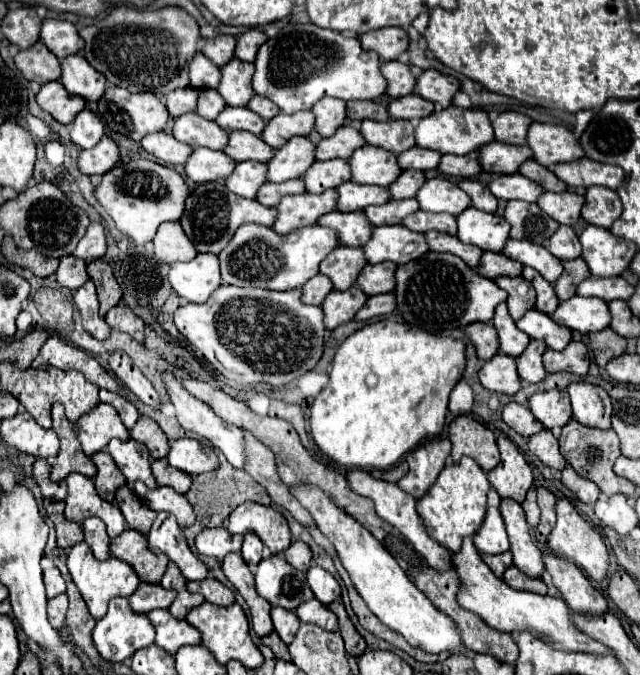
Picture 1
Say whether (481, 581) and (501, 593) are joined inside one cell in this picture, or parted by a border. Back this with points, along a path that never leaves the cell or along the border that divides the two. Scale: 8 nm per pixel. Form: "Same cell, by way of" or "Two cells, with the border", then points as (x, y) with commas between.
Same cell, by way of (491, 589)

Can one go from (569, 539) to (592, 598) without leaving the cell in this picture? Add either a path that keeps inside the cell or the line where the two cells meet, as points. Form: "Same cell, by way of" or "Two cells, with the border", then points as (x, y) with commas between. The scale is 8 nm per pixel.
Two cells, with the border (552, 554), (556, 554), (557, 556), (572, 561), (572, 563), (575, 563), (587, 575), (587, 578), (591, 580)

